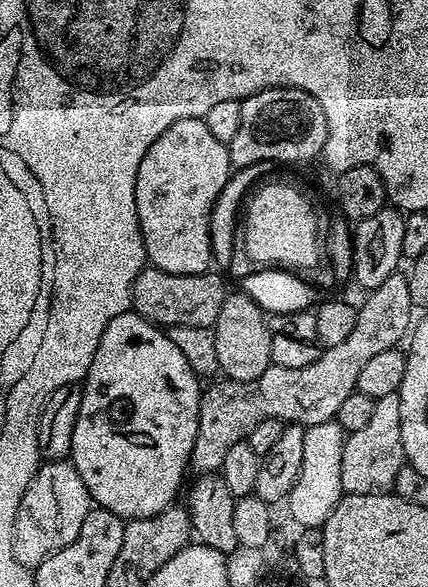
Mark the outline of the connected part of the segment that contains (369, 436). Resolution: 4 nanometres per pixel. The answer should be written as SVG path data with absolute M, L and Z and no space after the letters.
M400 392L383 395L373 403L370 421L359 431L348 434L342 447L342 487L345 493L355 495L379 495L393 488L395 475L407 464L405 459L405 435L403 432L403 397Z

